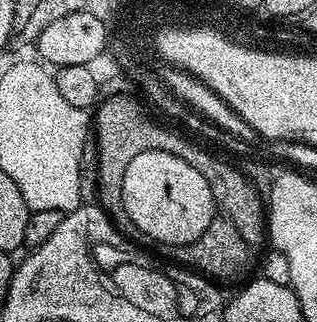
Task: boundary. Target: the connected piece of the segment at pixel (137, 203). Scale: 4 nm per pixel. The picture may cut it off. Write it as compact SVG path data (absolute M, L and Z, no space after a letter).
M147 150L128 164L123 178L123 203L132 222L146 233L150 242L162 241L165 247L189 244L199 239L215 218L215 206L211 188L194 167L188 166L183 159L168 154L167 151Z

